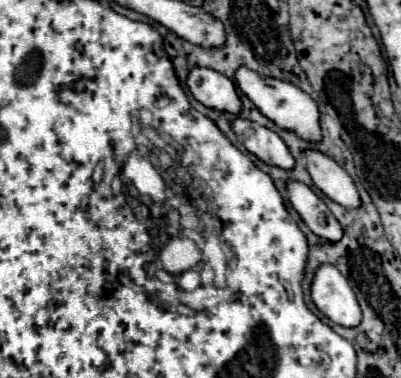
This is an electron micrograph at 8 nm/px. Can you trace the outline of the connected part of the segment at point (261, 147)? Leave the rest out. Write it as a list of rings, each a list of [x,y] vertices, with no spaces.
[[[242,117],[234,119],[232,129],[238,135],[240,143],[252,155],[256,155],[260,161],[264,161],[268,165],[276,165],[276,167],[286,169],[286,171],[294,169],[294,165],[296,165],[294,157],[290,155],[286,143],[274,131],[260,127],[260,125],[256,125],[248,119],[242,119]]]

